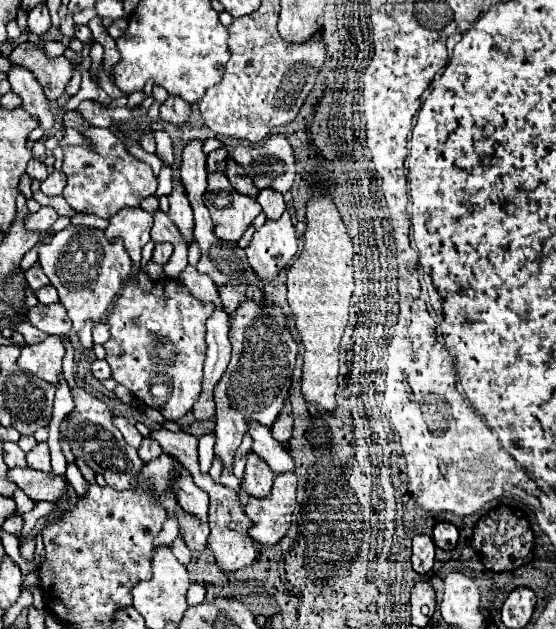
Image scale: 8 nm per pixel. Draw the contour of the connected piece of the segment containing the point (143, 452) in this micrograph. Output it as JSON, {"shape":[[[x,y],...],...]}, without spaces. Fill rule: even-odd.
{"shape":[[[145,438],[143,444],[141,444],[141,448],[139,448],[139,458],[141,458],[143,462],[151,462],[151,460],[157,458],[161,452],[163,452],[163,450],[161,450],[161,446],[159,446],[155,440]]]}

